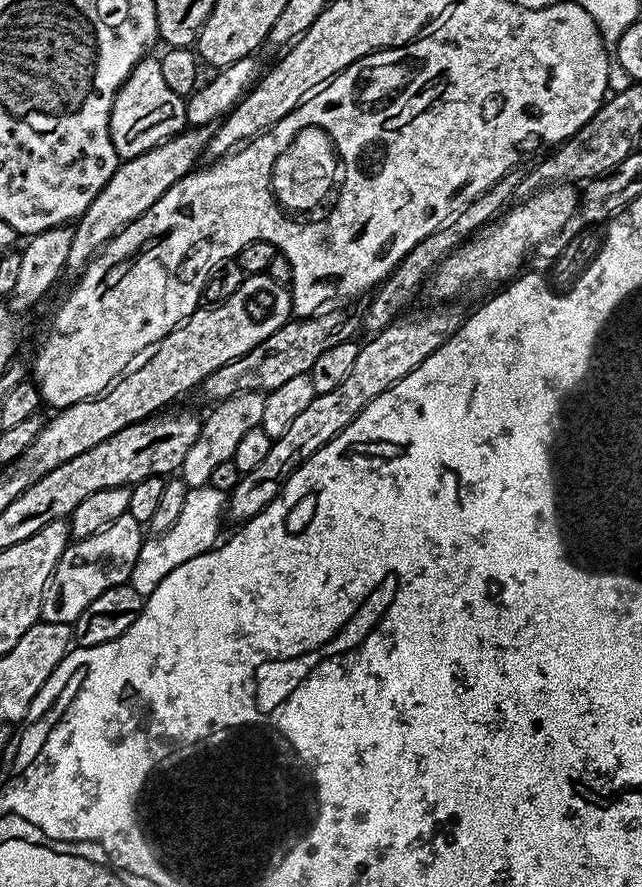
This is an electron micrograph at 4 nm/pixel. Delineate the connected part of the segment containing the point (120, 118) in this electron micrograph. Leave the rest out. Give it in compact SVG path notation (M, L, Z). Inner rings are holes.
M149 54L139 60L124 85L118 90L114 106L110 110L110 138L114 142L117 157L120 160L129 160L138 154L146 154L146 150L157 148L164 140L183 132L188 124L185 103L185 97L174 94L174 90L166 86L166 82L162 79L162 66L155 55Z

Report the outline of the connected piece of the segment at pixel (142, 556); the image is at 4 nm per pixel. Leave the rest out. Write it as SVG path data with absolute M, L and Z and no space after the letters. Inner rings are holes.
M207 486L189 488L186 494L186 506L182 506L182 514L178 514L178 522L174 522L174 526L170 526L170 530L143 541L131 574L132 588L147 598L156 589L158 582L162 582L162 578L166 578L166 574L170 574L170 570L178 570L178 566L182 566L182 562L190 562L190 558L217 547L216 531L220 528L220 516L222 520L225 512L225 493Z

